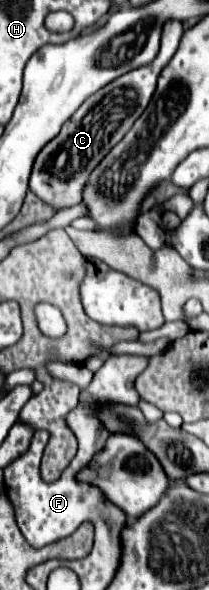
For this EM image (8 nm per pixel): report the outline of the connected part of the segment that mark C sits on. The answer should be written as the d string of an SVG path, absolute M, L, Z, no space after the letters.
M173 19L165 21L161 31L161 49L159 55L153 59L153 63L133 69L123 77L117 77L97 93L93 93L75 111L75 115L63 125L61 133L41 149L33 165L29 187L37 197L41 197L43 203L59 211L77 205L81 201L81 189L85 187L85 181L89 179L93 165L101 163L101 157L105 157L105 153L109 153L109 149L113 149L117 141L121 141L121 137L131 129L137 117L145 111L157 87L157 77L161 69L167 65L167 61L175 55L181 35L183 35L181 21L173 21Z

